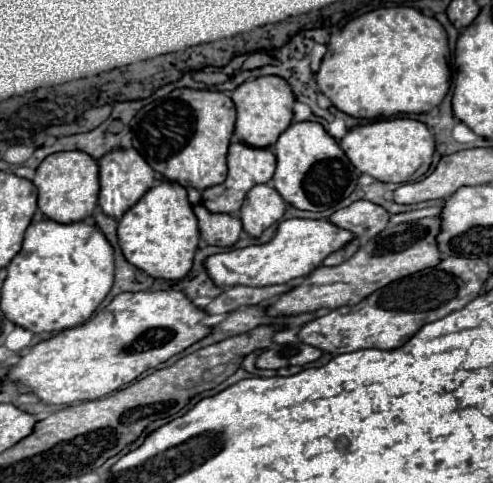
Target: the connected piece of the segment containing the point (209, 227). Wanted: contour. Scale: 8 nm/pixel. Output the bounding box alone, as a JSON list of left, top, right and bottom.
[194,205,242,247]

